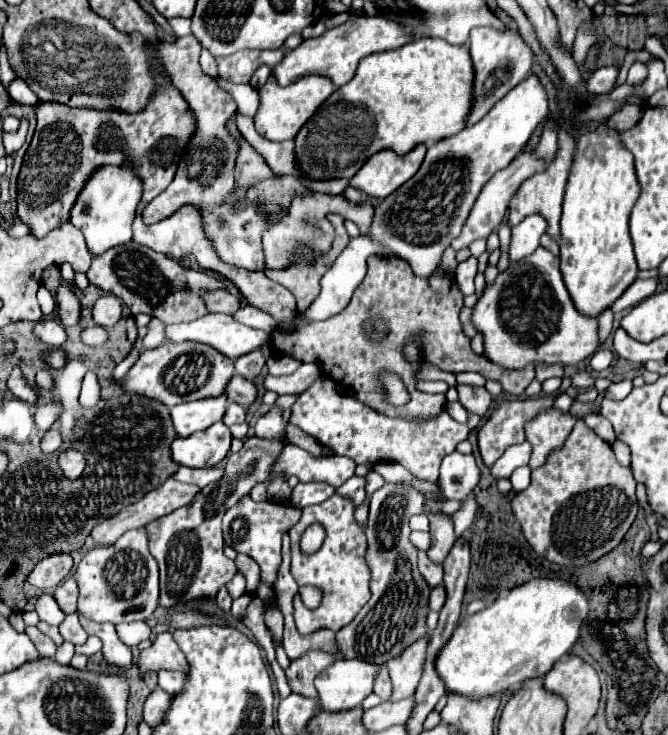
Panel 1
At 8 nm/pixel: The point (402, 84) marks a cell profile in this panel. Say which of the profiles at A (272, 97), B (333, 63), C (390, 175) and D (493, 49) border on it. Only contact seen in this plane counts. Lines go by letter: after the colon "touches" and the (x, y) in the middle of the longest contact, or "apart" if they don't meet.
A: touches (314, 113)
B: touches (370, 55)
C: touches (393, 151)
D: touches (473, 82)

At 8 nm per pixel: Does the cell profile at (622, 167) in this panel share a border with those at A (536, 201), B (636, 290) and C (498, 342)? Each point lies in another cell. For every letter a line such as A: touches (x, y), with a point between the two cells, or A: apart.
A: touches (565, 188)
B: touches (623, 291)
C: touches (569, 293)

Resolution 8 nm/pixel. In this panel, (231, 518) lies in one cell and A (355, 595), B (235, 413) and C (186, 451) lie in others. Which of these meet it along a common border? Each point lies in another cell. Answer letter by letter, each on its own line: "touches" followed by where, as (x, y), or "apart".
A: touches (296, 523)
B: apart
C: apart

